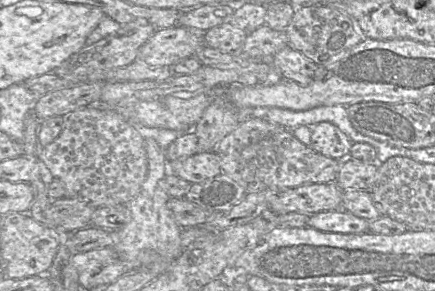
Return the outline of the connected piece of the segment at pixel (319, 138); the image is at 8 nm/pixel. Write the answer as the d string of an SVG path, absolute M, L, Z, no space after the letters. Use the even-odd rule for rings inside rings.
M320 122L311 129L310 147L313 150L340 161L349 156L353 141L336 125L330 122Z

